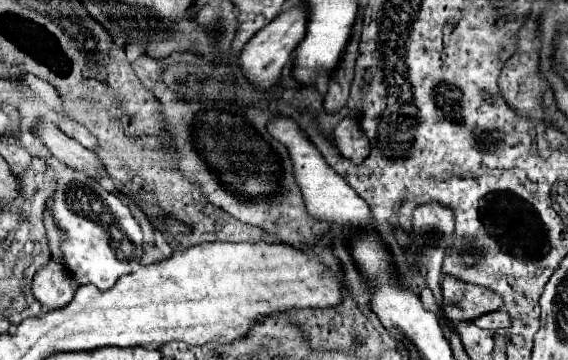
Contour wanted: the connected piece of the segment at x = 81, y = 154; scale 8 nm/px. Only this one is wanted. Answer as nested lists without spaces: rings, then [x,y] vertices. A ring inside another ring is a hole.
[[[39,123],[39,137],[47,145],[47,149],[67,167],[73,171],[85,173],[87,177],[93,177],[99,171],[105,171],[105,165],[97,157],[95,151],[85,149],[75,139],[67,137],[61,129],[57,129],[53,123]]]

